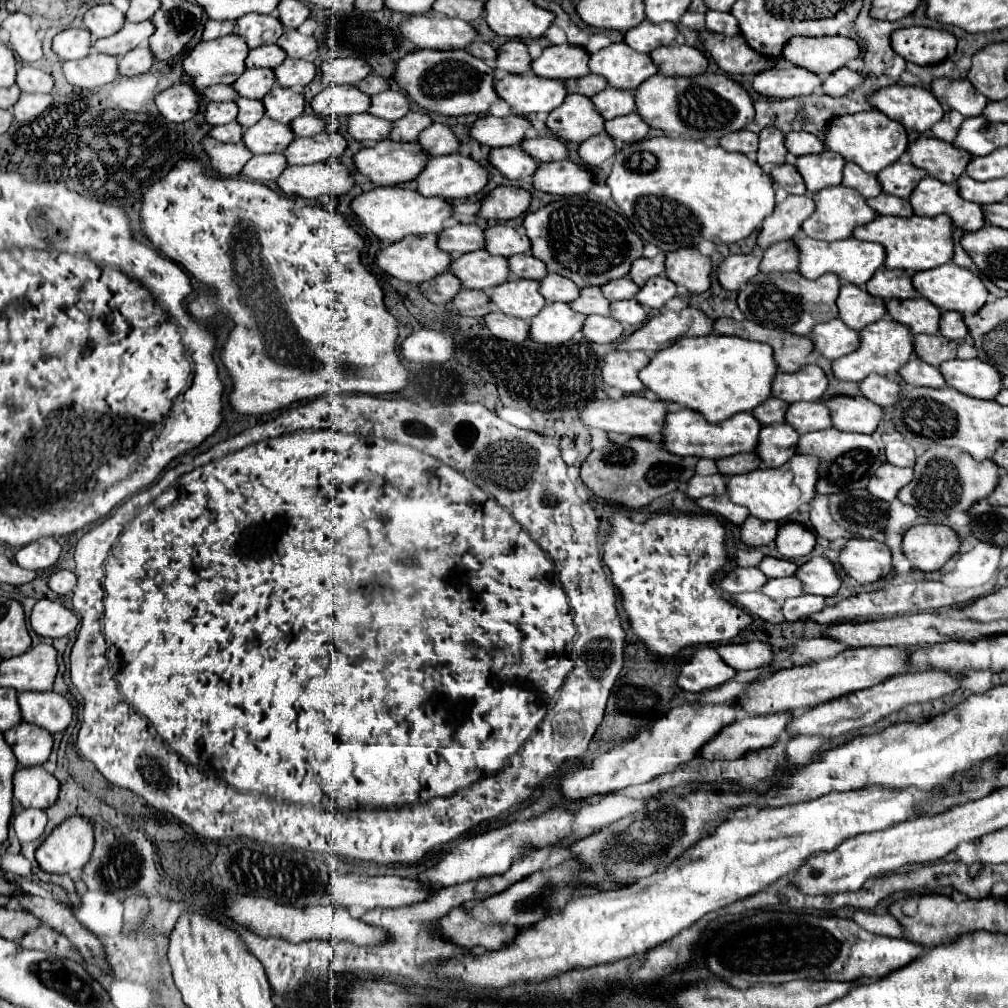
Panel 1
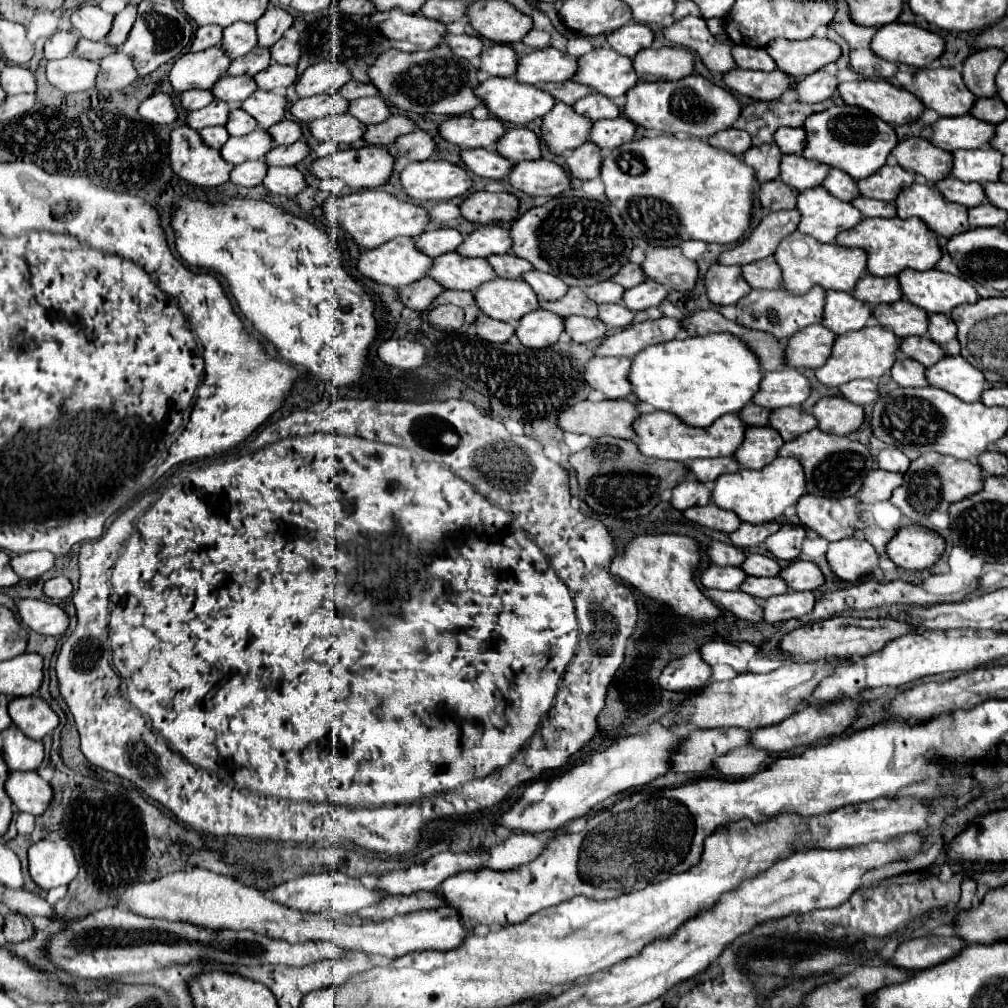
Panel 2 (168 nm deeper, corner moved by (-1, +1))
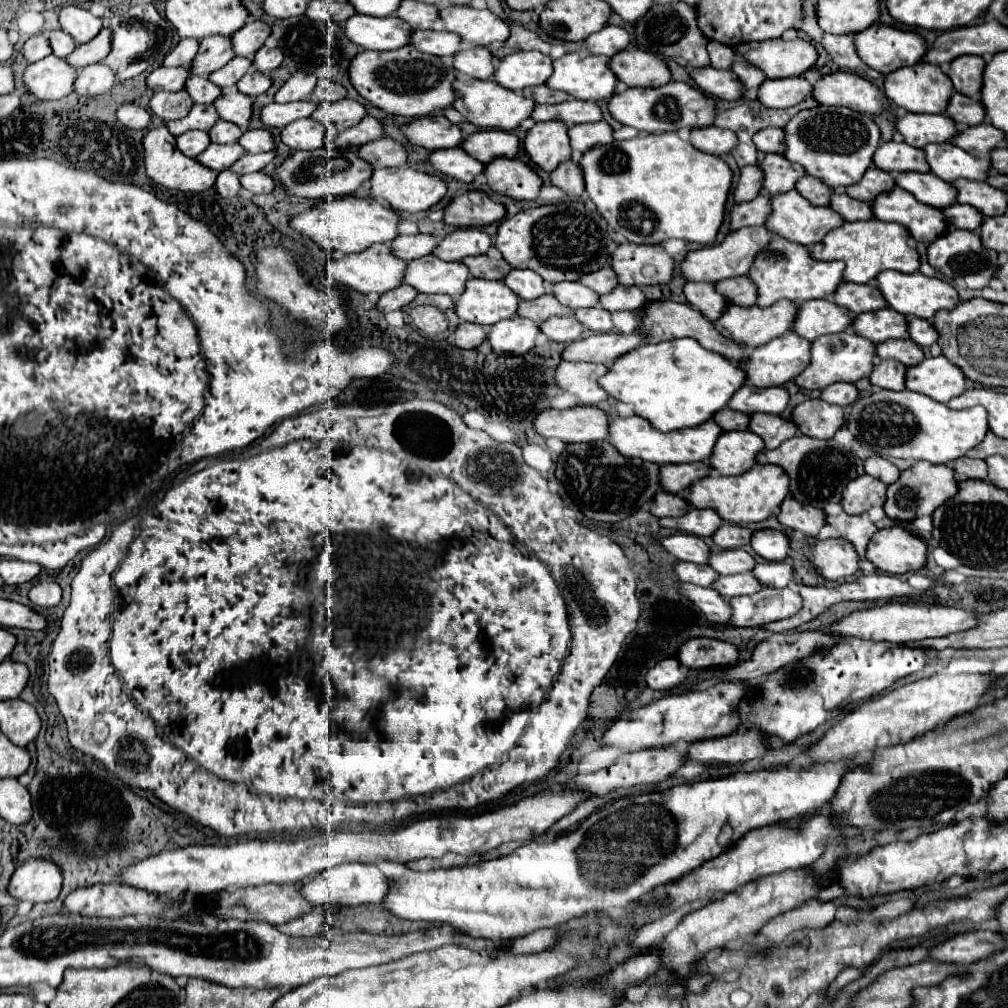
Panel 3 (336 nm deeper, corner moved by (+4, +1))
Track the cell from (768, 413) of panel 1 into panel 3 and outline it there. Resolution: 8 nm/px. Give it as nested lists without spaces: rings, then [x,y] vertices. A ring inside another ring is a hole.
[[[721,408],[719,412],[715,412],[713,420],[725,432],[729,432],[729,430],[747,430],[747,424],[749,424],[749,416],[747,414],[735,412],[731,408]]]

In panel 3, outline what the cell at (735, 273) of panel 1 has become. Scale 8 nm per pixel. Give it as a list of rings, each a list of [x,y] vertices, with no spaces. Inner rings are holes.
[[[687,282],[683,288],[683,294],[685,294],[687,302],[711,322],[715,322],[723,314],[723,306],[727,306],[723,296],[719,296],[715,292],[715,284],[691,284],[691,282]]]

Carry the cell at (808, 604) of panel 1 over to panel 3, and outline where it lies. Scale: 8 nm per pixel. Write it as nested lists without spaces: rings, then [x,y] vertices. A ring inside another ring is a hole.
[[[761,588],[749,596],[735,596],[731,604],[731,626],[763,626],[781,618],[789,618],[801,608],[799,594],[793,588]]]

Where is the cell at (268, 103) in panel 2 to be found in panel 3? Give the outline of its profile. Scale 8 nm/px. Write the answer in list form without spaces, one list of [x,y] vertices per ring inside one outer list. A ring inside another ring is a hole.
[[[231,86],[231,88],[223,88],[223,94],[219,98],[215,98],[213,104],[219,114],[219,120],[233,122],[241,130],[247,130],[247,124],[251,120],[253,98],[243,96],[241,92],[237,92],[235,86]]]

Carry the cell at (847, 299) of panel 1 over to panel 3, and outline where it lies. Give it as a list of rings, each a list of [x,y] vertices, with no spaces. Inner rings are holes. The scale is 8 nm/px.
[[[811,300],[811,302],[801,302],[797,306],[795,324],[791,330],[797,336],[813,342],[823,334],[843,332],[849,326],[851,326],[851,316],[845,308],[839,308],[837,304],[827,300]]]

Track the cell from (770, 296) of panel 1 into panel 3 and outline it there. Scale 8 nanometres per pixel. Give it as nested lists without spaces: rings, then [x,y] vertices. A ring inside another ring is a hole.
[[[779,300],[767,308],[727,306],[721,318],[713,324],[725,338],[743,346],[747,344],[749,348],[757,348],[777,336],[783,336],[791,328],[795,312],[797,308],[789,300]]]

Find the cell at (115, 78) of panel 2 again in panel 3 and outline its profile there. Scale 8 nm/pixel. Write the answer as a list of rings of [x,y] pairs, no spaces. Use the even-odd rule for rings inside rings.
[[[97,62],[97,64],[91,64],[91,66],[79,70],[73,90],[79,96],[99,96],[99,94],[111,90],[113,84],[115,84],[115,74],[109,72],[109,68],[105,64]]]

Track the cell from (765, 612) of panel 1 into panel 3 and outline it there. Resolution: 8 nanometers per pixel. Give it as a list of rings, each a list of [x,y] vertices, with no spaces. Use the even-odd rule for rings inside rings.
[[[681,584],[679,592],[689,602],[693,602],[695,608],[699,608],[709,622],[721,622],[721,624],[725,624],[729,620],[731,606],[713,588],[701,588],[701,586],[695,586],[695,584]]]

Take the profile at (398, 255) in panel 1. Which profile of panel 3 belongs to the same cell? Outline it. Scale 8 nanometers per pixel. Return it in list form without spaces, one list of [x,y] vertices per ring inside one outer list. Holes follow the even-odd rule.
[[[375,244],[365,252],[347,254],[341,260],[331,260],[325,270],[327,270],[327,278],[335,284],[347,286],[361,294],[371,294],[371,292],[385,294],[403,282],[403,268],[407,268],[407,262],[391,256],[391,250],[387,244]]]

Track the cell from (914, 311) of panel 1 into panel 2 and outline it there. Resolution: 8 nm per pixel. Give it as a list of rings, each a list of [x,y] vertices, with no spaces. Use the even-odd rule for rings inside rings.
[[[908,300],[874,306],[874,318],[880,326],[896,332],[896,336],[924,336],[928,334],[928,314]]]

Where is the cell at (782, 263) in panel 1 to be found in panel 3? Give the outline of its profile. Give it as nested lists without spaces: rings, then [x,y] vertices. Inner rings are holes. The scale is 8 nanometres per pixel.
[[[747,276],[723,280],[723,282],[715,284],[715,290],[729,304],[737,304],[737,306],[743,306],[743,308],[755,304],[755,284],[751,284],[751,280],[747,280]]]

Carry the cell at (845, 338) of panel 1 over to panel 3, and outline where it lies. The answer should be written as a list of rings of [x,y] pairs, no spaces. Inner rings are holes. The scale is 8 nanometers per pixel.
[[[787,332],[765,346],[753,348],[741,366],[747,374],[747,382],[757,388],[781,386],[793,380],[809,364],[811,342]]]

